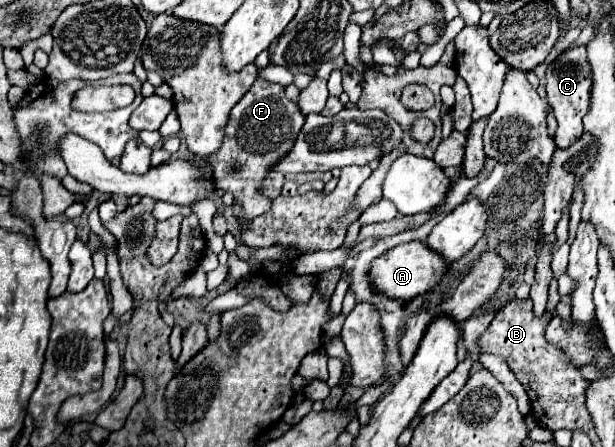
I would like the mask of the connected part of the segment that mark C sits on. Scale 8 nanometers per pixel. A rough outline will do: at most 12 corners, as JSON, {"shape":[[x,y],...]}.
{"shape":[[585,46],[547,70],[547,100],[559,122],[557,148],[583,134],[591,70]]}

